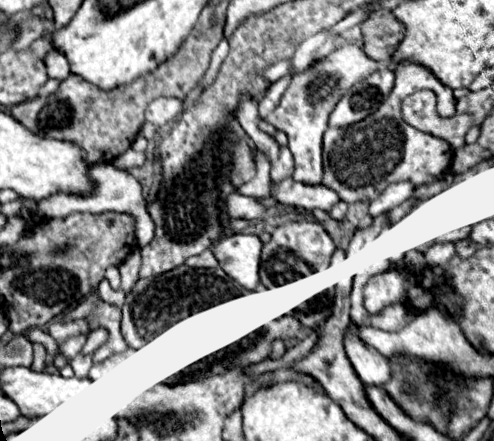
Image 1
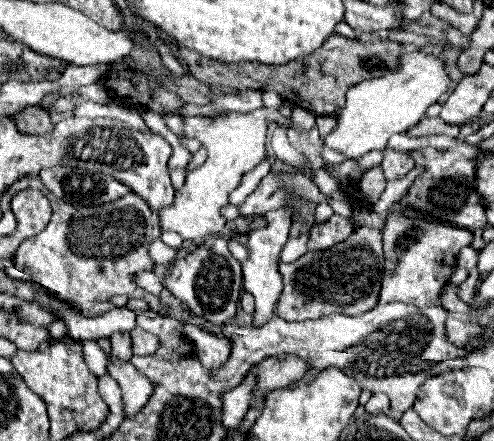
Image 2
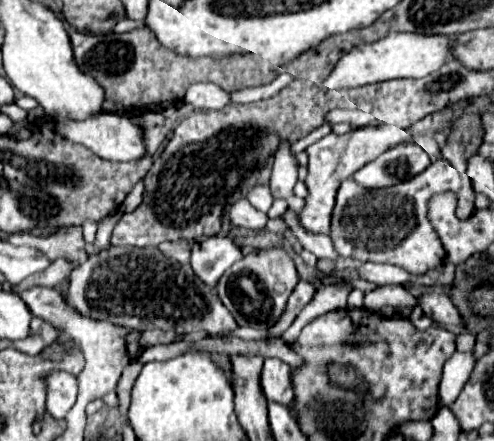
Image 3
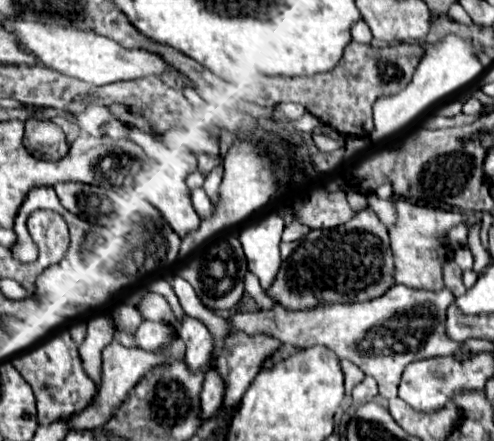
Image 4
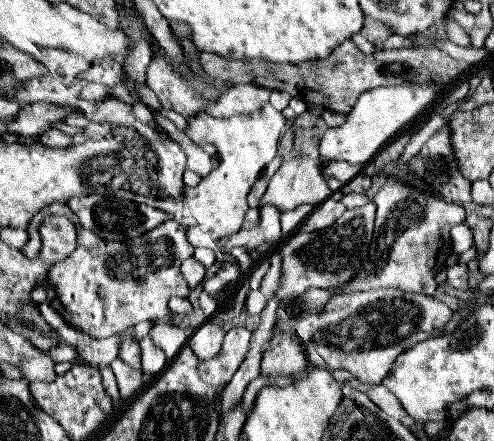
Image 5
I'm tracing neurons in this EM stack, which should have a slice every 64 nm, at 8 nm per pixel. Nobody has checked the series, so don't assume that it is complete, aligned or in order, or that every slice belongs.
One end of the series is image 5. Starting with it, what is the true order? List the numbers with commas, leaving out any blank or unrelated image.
5, 2, 4, 1, 3

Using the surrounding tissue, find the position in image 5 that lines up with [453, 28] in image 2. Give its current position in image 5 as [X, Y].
[465, 33]

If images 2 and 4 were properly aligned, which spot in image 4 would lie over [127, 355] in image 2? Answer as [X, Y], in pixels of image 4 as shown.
[110, 330]

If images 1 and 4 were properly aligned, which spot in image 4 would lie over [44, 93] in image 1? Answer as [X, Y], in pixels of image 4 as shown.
[381, 44]

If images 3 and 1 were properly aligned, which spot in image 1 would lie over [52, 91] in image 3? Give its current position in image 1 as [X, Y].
[21, 173]

